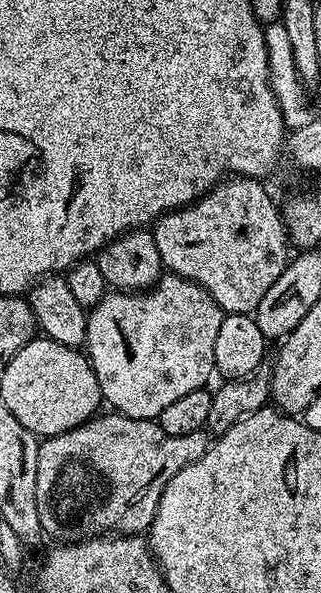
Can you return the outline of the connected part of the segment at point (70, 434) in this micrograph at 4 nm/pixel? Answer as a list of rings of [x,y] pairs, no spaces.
[[[116,412],[108,413],[94,416],[73,430],[44,439],[39,445],[39,464],[35,476],[37,497],[41,500],[54,498],[61,502],[62,518],[54,520],[53,530],[61,534],[62,543],[69,544],[74,541],[77,518],[84,514],[90,535],[105,536],[110,532],[121,536],[144,535],[153,525],[163,488],[167,488],[171,476],[175,476],[175,472],[187,468],[187,464],[199,460],[199,456],[209,451],[211,438],[205,430],[191,432],[187,436],[167,436],[167,432],[163,432],[163,428],[158,426],[156,421],[148,418],[128,418],[127,415]]]

